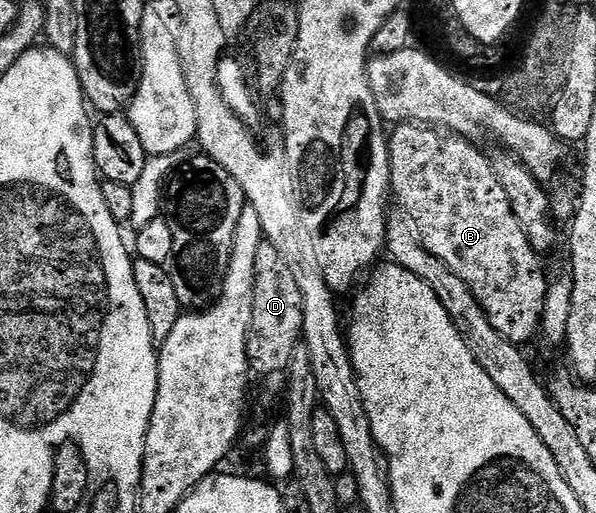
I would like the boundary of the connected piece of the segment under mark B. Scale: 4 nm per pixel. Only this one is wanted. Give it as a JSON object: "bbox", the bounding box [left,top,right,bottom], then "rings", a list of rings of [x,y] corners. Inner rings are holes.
{"bbox":[389,124,549,347],"rings":[[[396,124],[389,133],[391,193],[394,204],[396,201],[399,204],[396,206],[415,224],[425,251],[441,259],[453,275],[458,275],[465,282],[465,287],[473,291],[489,323],[498,333],[505,335],[505,339],[514,345],[523,347],[526,341],[534,337],[536,340],[540,332],[549,277],[543,274],[540,254],[535,252],[529,239],[525,239],[525,231],[521,231],[521,223],[517,223],[513,207],[509,207],[505,187],[501,187],[497,175],[493,175],[491,157],[479,148],[478,144],[465,137],[457,137],[429,125]]]}

